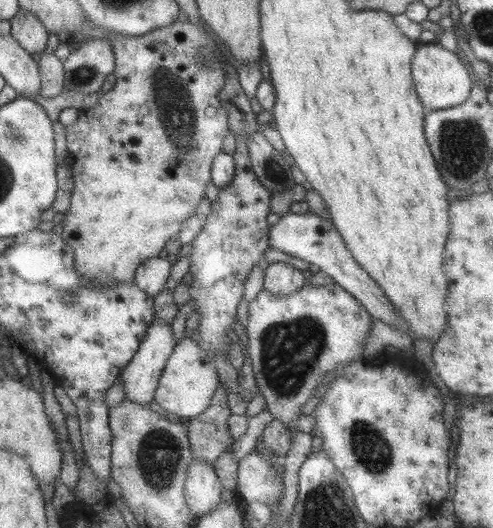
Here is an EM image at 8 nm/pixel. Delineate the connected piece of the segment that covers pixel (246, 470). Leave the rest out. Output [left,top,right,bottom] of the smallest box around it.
[235,451,284,504]

